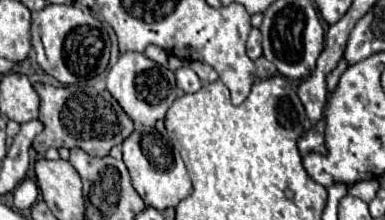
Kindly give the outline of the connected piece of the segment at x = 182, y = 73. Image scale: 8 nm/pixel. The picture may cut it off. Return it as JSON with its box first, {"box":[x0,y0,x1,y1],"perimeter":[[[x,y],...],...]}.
{"box":[175,67,201,93],"perimeter":[[[181,67],[175,71],[175,77],[177,77],[177,85],[181,91],[185,93],[195,93],[201,89],[201,81],[197,77],[197,73],[189,67]]]}

